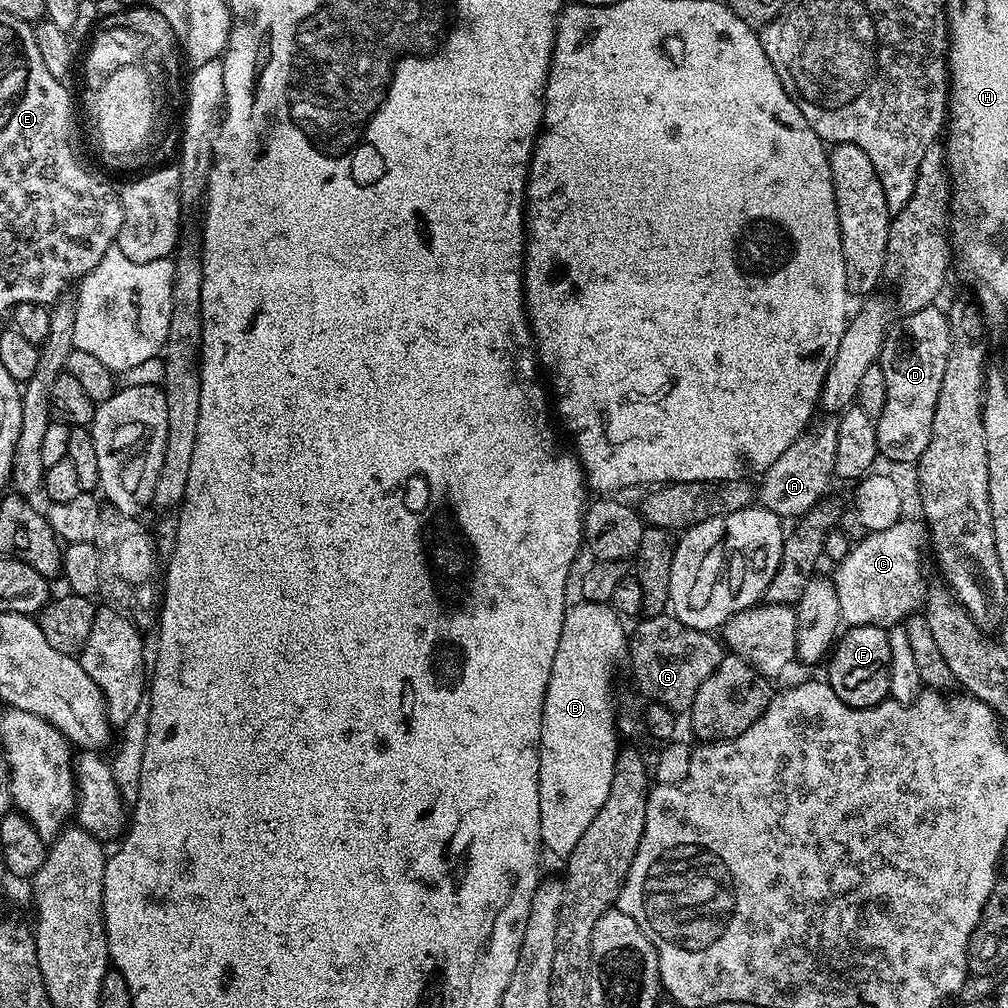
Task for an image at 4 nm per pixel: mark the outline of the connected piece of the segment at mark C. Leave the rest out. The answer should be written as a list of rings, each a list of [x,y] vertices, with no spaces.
[[[901,518],[889,529],[868,532],[835,565],[836,573],[831,573],[830,579],[838,594],[840,619],[845,625],[900,626],[923,605],[926,528],[917,520]]]

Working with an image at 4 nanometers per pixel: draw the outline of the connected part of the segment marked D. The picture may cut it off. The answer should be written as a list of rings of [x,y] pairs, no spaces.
[[[933,306],[907,313],[903,317],[905,320],[889,331],[884,339],[884,349],[880,351],[878,363],[886,374],[886,406],[882,406],[882,414],[875,417],[878,453],[883,459],[885,456],[896,464],[915,465],[930,442],[934,406],[938,406],[938,390],[942,390],[942,374],[946,374],[946,358],[950,350],[948,318],[938,309],[939,307]]]

